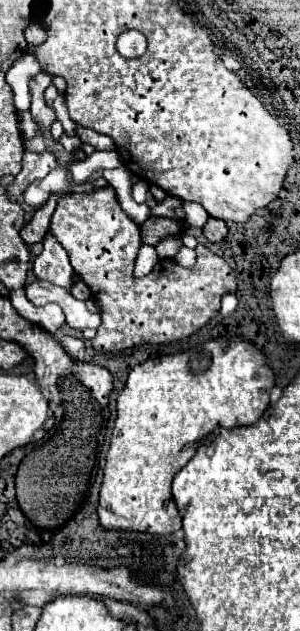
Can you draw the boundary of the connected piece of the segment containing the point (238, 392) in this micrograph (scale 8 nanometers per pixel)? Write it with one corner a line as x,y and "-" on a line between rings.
232,337
232,339
216,339
216,341
208,341
208,345
200,347
198,351
184,351
184,353
176,353
176,355
166,355
160,359
148,359
140,365
136,365
130,375
128,381
124,385
124,389
120,391
118,399
116,399
116,423
112,429
112,441
110,441
110,449
106,455
106,467
104,467
104,479
102,479
102,487
100,487
100,501
98,501
98,523
102,529
106,531
148,531
154,535
170,535
174,531
178,531
182,527
182,519
178,515
176,503
172,499
172,479
174,475
192,459
192,455
196,453
196,449
208,441
212,441
214,437
220,435
222,429
234,429
234,427
246,427
246,425
254,425
262,413
266,411
268,403
270,403
270,389
274,387
274,373
272,369
266,365
264,355
248,341

